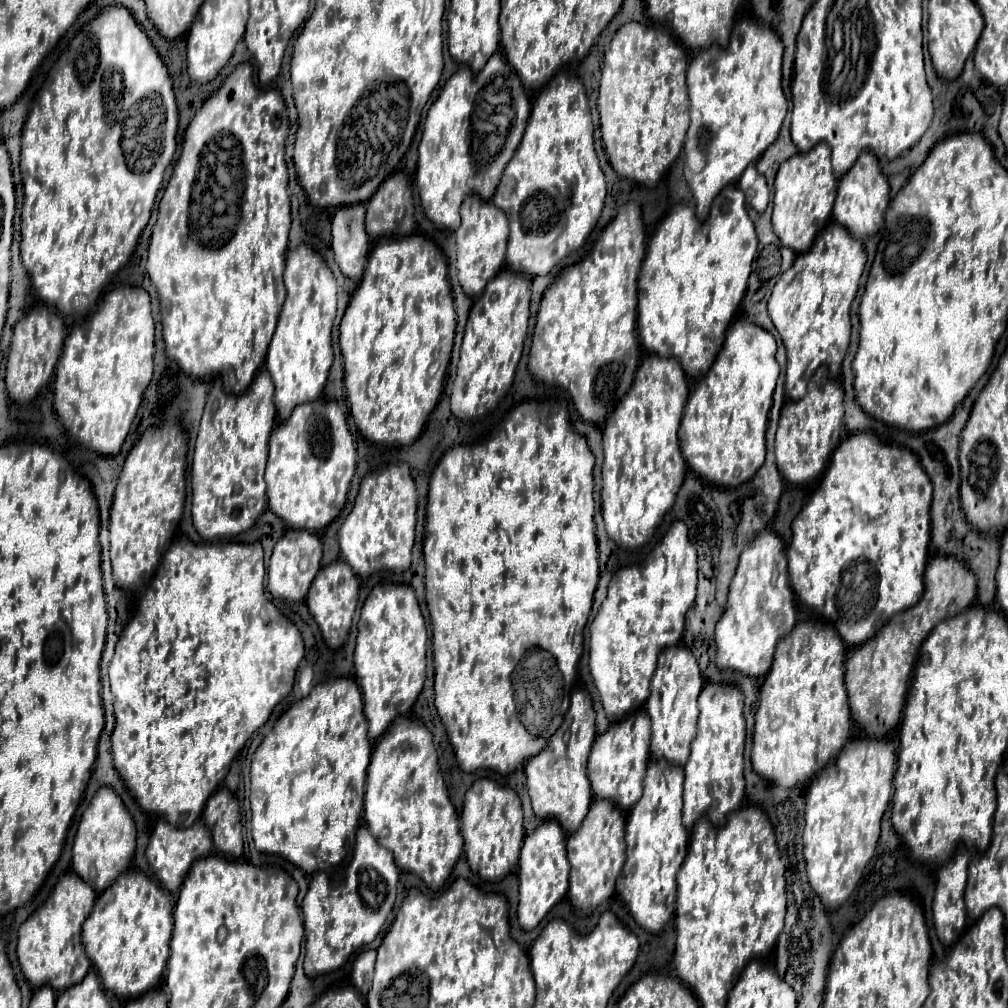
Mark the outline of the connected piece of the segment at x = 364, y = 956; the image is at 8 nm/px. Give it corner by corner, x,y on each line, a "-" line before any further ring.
364,950
358,954
352,966
352,982
358,988
360,994
368,994
368,988
372,984
372,972
374,972
374,962
376,962
376,950

